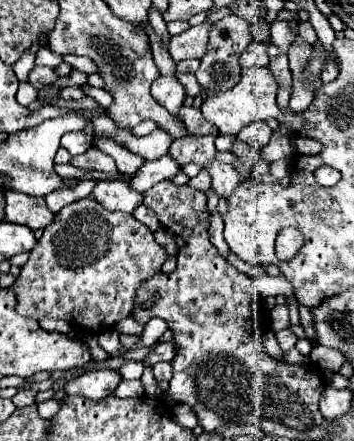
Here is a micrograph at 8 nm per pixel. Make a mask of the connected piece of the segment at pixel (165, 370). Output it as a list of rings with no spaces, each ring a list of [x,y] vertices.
[[[162,361],[162,363],[156,363],[156,365],[152,367],[152,371],[154,371],[154,377],[156,377],[156,381],[160,381],[160,379],[166,379],[166,381],[170,381],[170,379],[172,379],[172,363],[166,363],[166,361]]]

